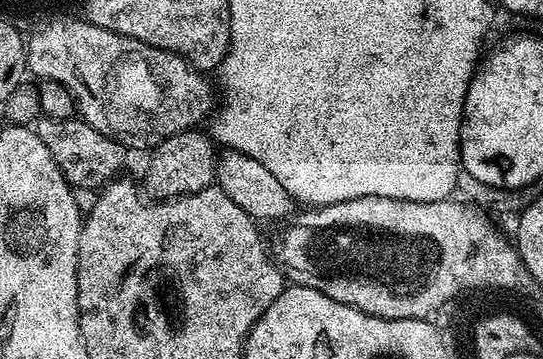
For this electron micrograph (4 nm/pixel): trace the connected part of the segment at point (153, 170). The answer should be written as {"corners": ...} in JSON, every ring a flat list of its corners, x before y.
{"corners":[[198,127,182,130,149,150,150,170,146,173,144,189,151,198,191,197,196,191,204,191,215,184,219,150,209,132,200,130]]}

